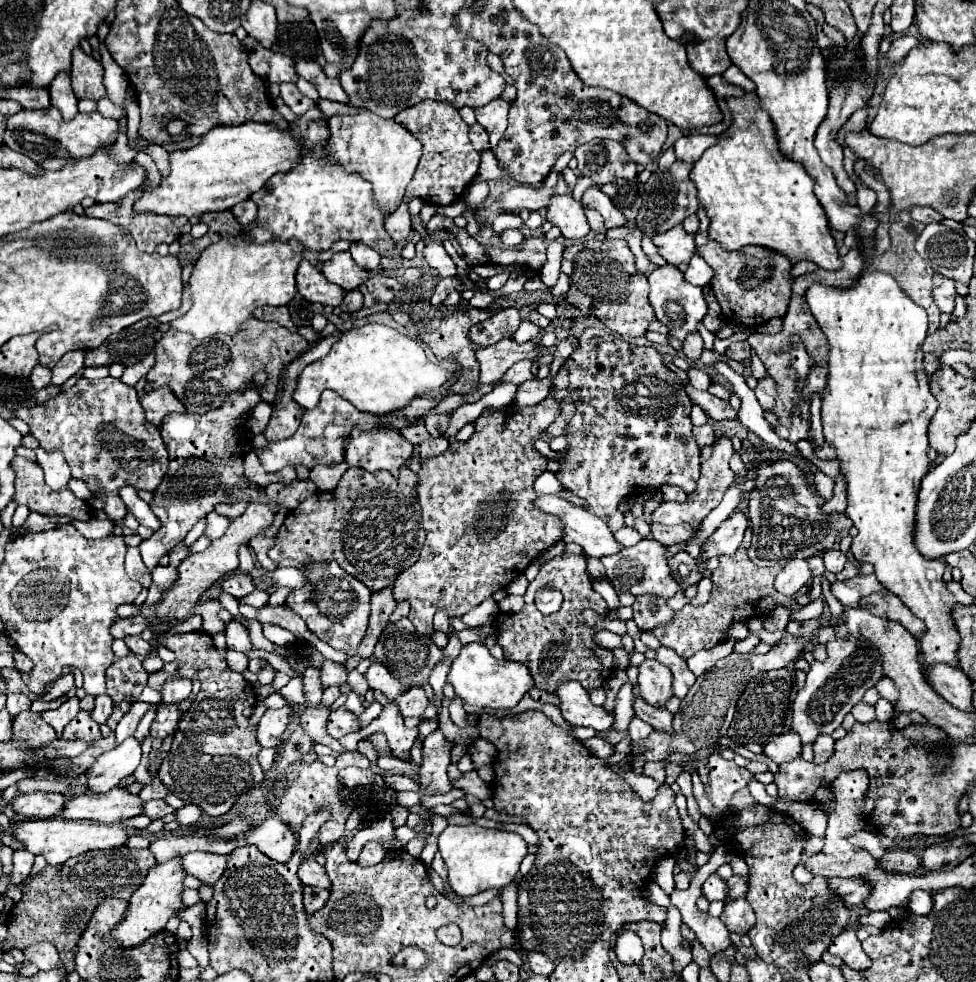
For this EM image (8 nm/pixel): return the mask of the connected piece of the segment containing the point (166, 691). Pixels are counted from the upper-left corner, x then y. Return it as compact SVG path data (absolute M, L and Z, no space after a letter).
M172 676L166 680L164 688L162 688L162 702L168 704L178 704L182 702L186 696L190 696L192 692L192 682L188 678L180 678L180 676Z

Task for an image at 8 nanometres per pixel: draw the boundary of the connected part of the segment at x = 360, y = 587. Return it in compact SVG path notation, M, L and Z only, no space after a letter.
M310 562L306 564L304 572L308 572L306 586L294 590L288 596L286 606L290 606L322 642L336 650L344 650L348 656L354 656L368 628L370 590L354 576L344 572L336 562Z

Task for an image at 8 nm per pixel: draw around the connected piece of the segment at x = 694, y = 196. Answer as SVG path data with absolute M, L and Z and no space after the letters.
M676 160L670 170L662 170L662 168L656 168L652 172L652 176L648 178L648 182L644 184L644 192L650 192L648 198L644 198L644 204L638 212L638 218L636 218L636 226L646 234L646 236L654 236L654 232L666 232L678 224L682 224L682 220L690 214L696 214L698 208L700 208L700 202L698 202L698 192L696 192L696 186L694 182L690 180L690 170L692 170L692 164L686 164L686 162L680 162Z

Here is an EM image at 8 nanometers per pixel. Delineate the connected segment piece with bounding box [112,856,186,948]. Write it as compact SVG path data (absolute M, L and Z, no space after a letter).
M180 856L166 860L162 864L152 866L152 870L148 872L144 884L132 894L130 898L130 906L128 912L124 916L124 920L112 930L112 936L126 948L130 946L138 946L140 942L148 940L152 934L164 930L166 922L170 920L170 916L174 916L178 910L184 910L184 902L182 902L182 890L184 890L184 868L180 862Z

